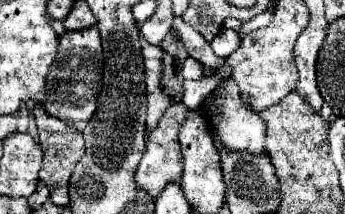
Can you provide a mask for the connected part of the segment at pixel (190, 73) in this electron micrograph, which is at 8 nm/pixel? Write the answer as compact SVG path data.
M188 57L184 63L184 69L182 69L182 75L184 75L184 79L201 79L204 76L202 65L196 59Z

